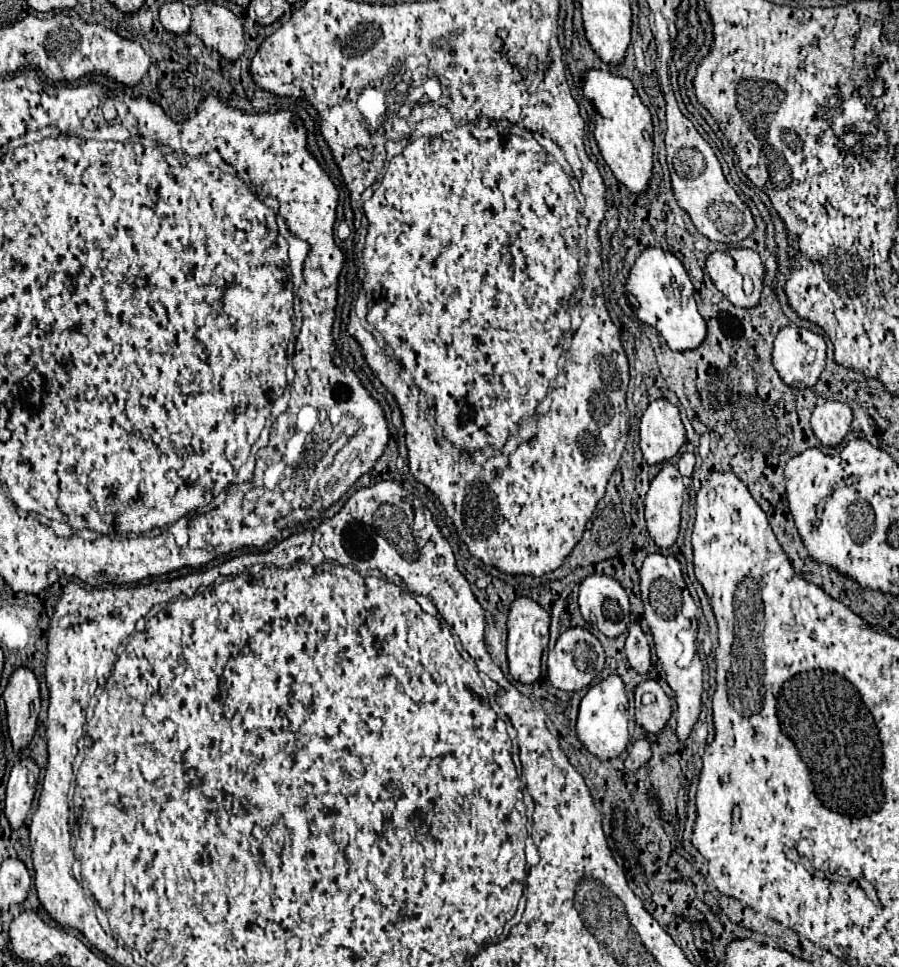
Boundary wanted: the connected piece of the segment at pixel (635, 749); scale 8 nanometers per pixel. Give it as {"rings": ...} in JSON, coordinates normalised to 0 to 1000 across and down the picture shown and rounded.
{"rings":[[[709,765],[704,767],[697,784],[695,784],[695,794],[706,798],[711,796],[720,786],[724,784],[724,769],[720,765]]]}

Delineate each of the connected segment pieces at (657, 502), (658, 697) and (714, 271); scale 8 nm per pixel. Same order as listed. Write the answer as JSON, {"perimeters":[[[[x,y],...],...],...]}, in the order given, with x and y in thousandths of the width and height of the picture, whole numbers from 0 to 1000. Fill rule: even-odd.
{"perimeters":[[[[740,478],[735,488],[726,494],[717,515],[717,538],[722,554],[737,569],[746,567],[753,558],[760,509],[760,492],[751,480]]],[[[717,703],[706,714],[706,745],[722,759],[733,759],[746,740],[746,722],[729,703]]],[[[809,256],[802,261],[793,261],[786,267],[786,281],[793,294],[804,302],[804,306],[822,319],[838,319],[844,314],[851,273],[844,263],[833,256]],[[826,285],[833,285],[840,294],[838,304],[826,302]]]]}

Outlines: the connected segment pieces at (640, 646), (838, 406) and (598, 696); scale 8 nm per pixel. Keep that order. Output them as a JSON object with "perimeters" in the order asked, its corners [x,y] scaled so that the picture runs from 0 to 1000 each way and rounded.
{"perimeters":[[[[704,643],[700,647],[700,656],[697,656],[697,664],[695,664],[695,676],[697,676],[697,683],[706,695],[711,695],[711,697],[722,695],[722,691],[724,691],[722,664],[720,664],[720,658],[715,656],[715,651],[709,643]]],[[[918,414],[911,416],[909,422],[904,424],[902,443],[907,451],[913,455],[913,459],[933,461],[940,449],[944,447],[947,434],[949,434],[949,426],[942,418]]],[[[677,699],[655,711],[655,716],[646,724],[640,753],[642,753],[642,761],[646,769],[666,786],[686,784],[697,774],[700,769],[697,720],[695,720],[695,711],[689,699]]]]}

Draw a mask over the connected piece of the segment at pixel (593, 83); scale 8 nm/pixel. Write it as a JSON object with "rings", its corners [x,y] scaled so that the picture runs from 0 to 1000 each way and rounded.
{"rings":[[[671,72],[653,74],[648,95],[669,120],[662,126],[662,145],[671,165],[691,190],[695,190],[704,201],[715,201],[722,194],[726,180],[726,128],[722,112],[706,95],[702,83]]]}

